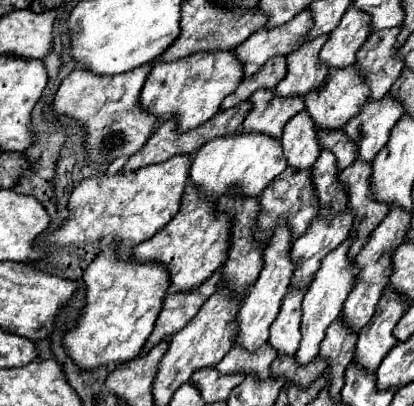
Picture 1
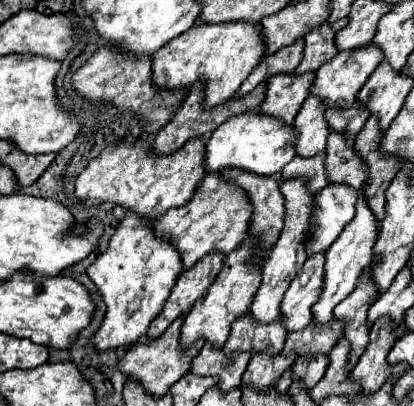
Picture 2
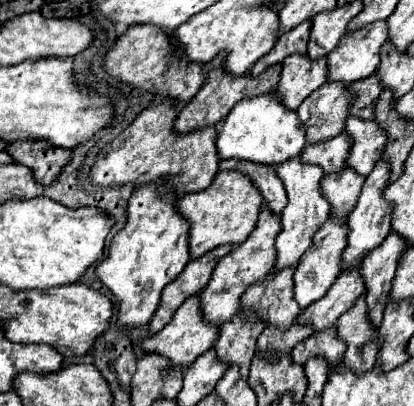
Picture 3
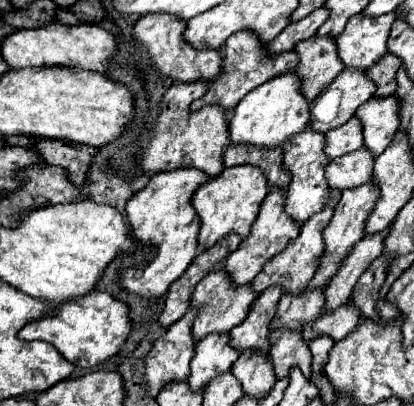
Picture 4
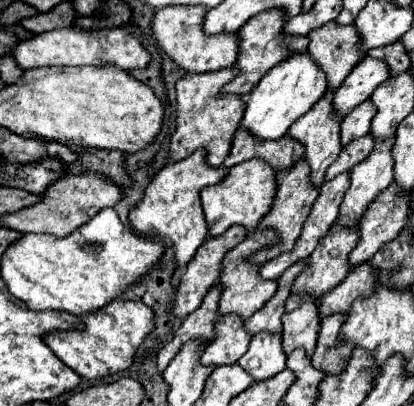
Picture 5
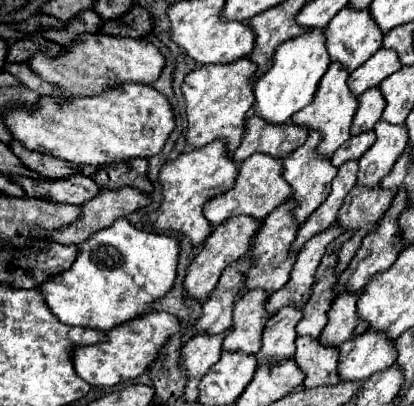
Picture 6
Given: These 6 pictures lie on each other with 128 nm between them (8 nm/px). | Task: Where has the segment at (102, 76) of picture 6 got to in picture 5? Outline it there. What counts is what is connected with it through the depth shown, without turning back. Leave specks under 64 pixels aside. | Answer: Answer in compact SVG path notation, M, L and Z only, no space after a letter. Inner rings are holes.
M60 28L52 32L38 34L30 40L24 40L14 46L12 56L20 64L22 70L42 68L42 66L116 66L120 70L142 70L150 62L150 52L134 38L128 30L116 28L116 30L92 30L86 32L82 28Z

